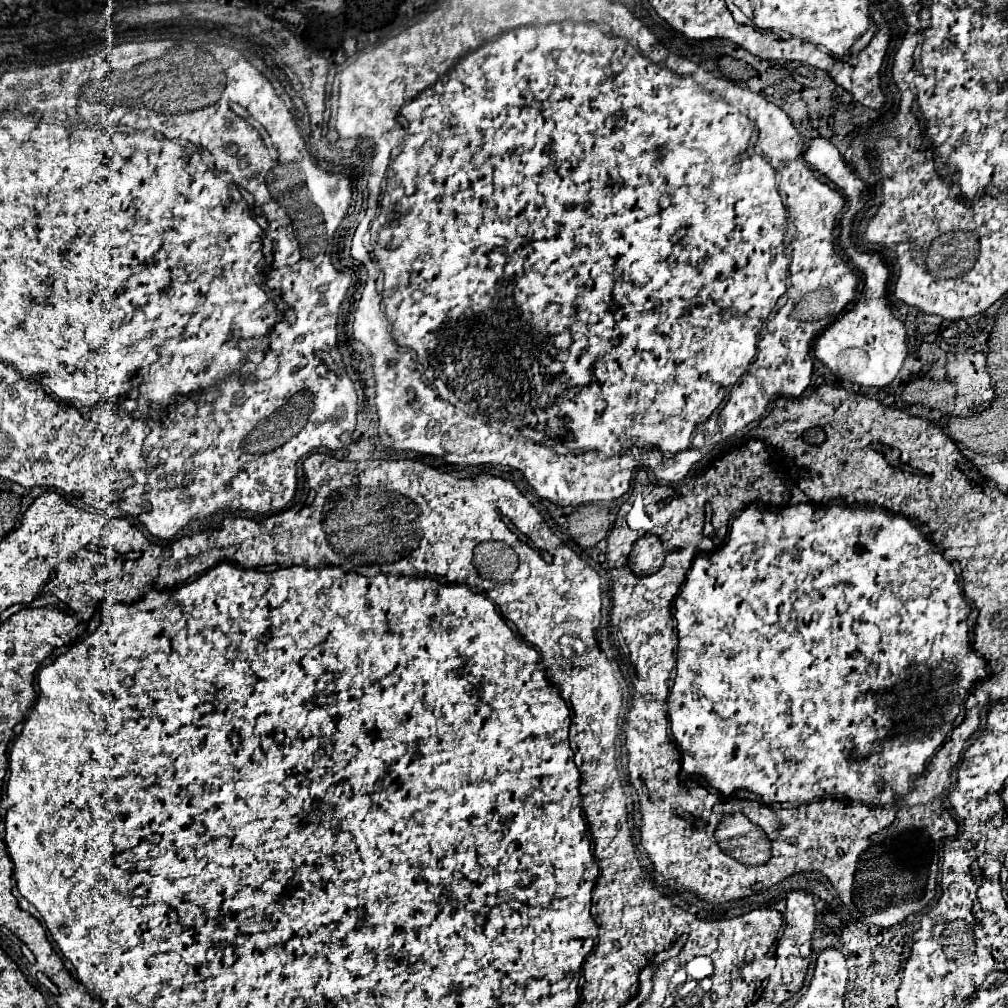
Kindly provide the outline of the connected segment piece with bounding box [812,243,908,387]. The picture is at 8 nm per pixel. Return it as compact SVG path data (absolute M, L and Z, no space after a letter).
M844 243L842 249L866 281L866 291L860 293L858 301L814 339L814 357L822 361L822 365L826 365L842 381L850 381L864 387L886 387L894 381L908 355L904 343L906 327L890 313L886 305L888 269L878 253L858 253L856 249L846 247Z

